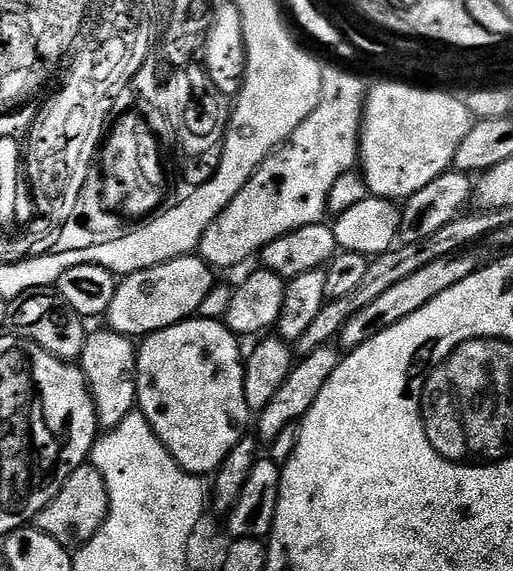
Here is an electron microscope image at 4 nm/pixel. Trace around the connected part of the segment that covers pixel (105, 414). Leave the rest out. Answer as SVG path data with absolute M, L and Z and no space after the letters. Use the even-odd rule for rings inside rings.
M108 328L90 331L80 356L79 364L86 374L95 402L100 429L121 426L121 422L136 407L136 358L138 351L134 341Z

